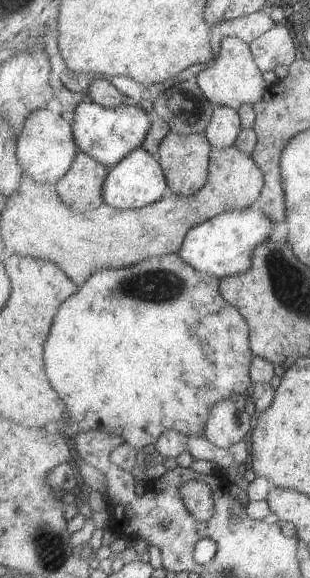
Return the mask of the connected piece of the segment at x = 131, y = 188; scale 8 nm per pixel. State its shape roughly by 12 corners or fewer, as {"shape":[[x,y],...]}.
{"shape":[[141,147],[110,168],[104,201],[120,210],[163,199],[159,156]]}

